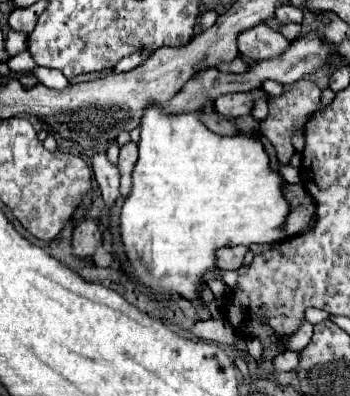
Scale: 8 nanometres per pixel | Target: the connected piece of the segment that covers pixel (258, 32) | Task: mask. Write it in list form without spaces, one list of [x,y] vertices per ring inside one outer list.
[[[259,24],[247,32],[241,32],[237,42],[239,42],[241,56],[253,58],[257,62],[281,56],[291,44],[281,32],[273,30],[267,24]]]

